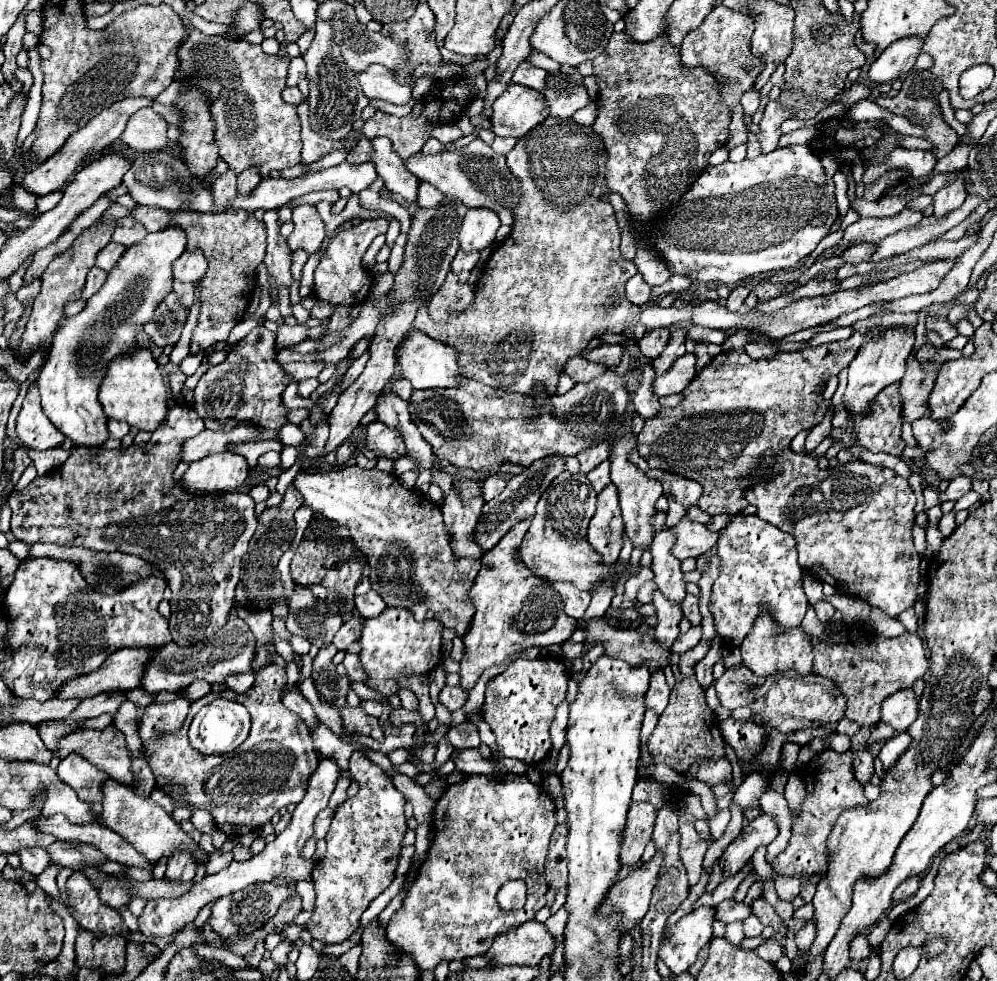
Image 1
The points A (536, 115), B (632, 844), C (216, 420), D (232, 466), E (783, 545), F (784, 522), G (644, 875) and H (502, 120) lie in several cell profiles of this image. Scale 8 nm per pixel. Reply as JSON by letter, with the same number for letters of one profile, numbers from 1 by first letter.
{"A":1,"B":2,"C":3,"D":4,"E":5,"F":6,"G":7,"H":1}

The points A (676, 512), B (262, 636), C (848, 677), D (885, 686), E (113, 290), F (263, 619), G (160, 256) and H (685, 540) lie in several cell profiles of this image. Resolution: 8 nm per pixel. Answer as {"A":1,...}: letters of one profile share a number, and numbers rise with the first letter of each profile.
{"A":1,"B":2,"C":3,"D":3,"E":4,"F":2,"G":4,"H":5}

